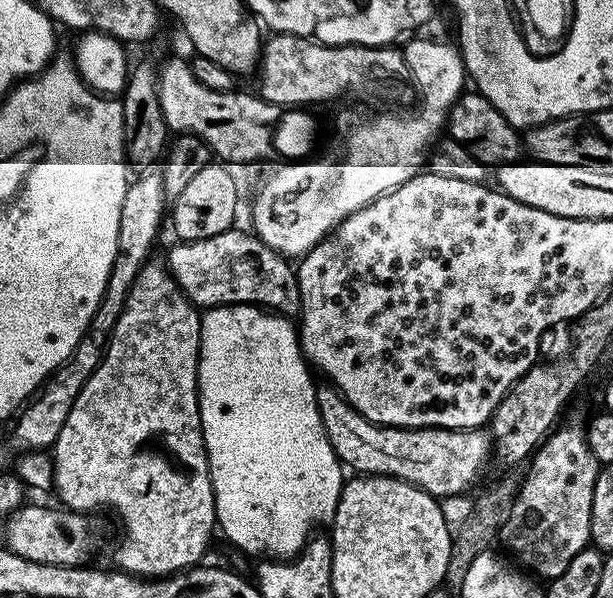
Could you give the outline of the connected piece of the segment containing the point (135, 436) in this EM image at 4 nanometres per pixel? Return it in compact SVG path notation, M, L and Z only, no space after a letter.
M158 258L148 260L147 265L137 274L137 282L129 292L125 302L125 310L121 310L121 318L117 318L117 326L111 335L111 341L103 360L97 366L93 378L85 382L85 390L77 394L77 402L73 402L73 410L69 410L69 419L61 429L53 445L54 459L54 485L53 492L59 495L58 503L64 509L95 514L98 508L108 508L119 515L123 523L123 541L115 548L115 560L120 569L133 576L144 578L166 578L174 576L187 569L196 567L199 560L207 552L211 544L211 531L217 528L215 518L215 495L211 485L211 471L207 465L207 451L203 445L203 427L199 417L199 321L201 312L196 305L188 300L187 295L179 289L179 284L174 278L164 261Z

